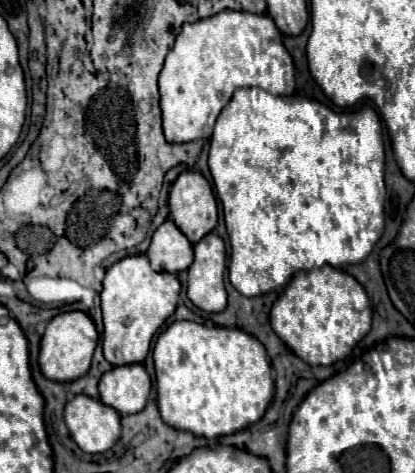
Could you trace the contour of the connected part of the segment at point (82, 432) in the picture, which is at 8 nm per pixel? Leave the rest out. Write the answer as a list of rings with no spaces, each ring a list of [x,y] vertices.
[[[79,394],[65,404],[65,422],[71,438],[89,454],[109,450],[121,436],[119,412],[85,394]]]

